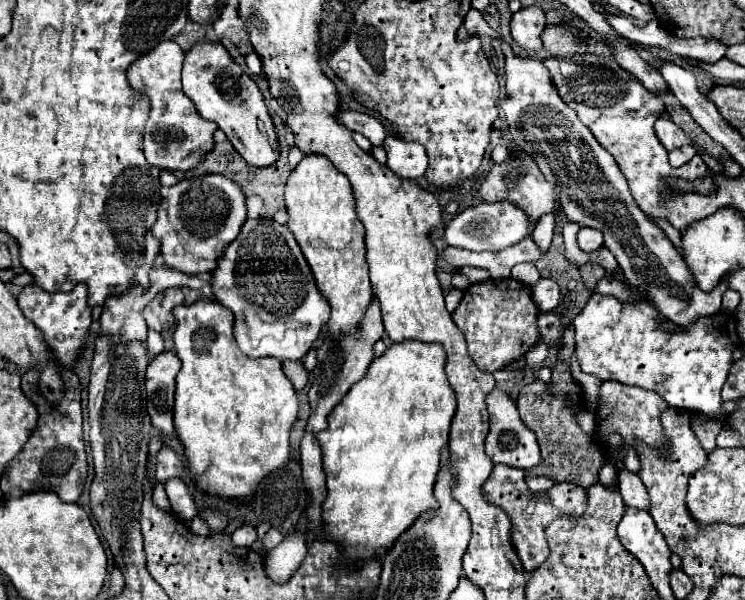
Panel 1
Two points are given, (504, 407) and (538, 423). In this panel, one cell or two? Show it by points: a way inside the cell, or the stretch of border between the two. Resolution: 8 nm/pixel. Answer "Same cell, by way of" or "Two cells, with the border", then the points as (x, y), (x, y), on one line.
Two cells, with the border (517, 404), (522, 422), (536, 434), (541, 450), (540, 463), (529, 472)

